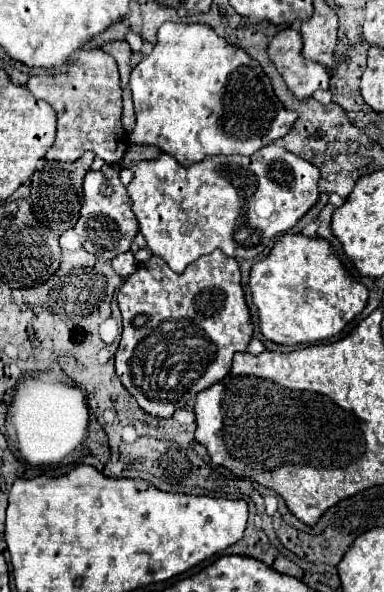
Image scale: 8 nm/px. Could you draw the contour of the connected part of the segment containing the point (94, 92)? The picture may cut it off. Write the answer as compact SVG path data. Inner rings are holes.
M92 48L80 52L70 62L68 70L56 74L38 74L28 78L28 88L36 98L46 100L58 114L58 134L54 146L46 152L46 160L74 162L86 150L94 152L102 160L114 164L120 162L128 148L128 134L120 124L122 116L122 90L116 60Z

